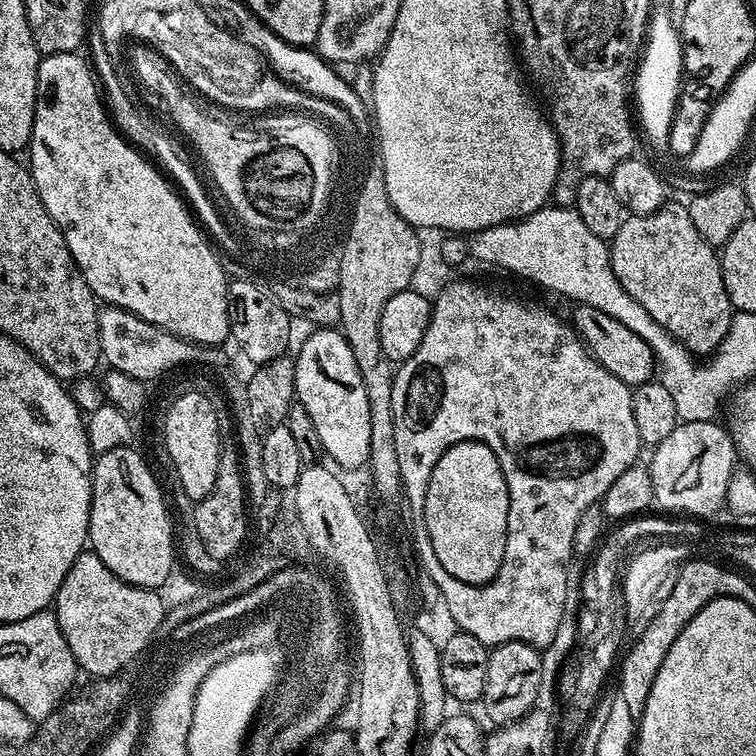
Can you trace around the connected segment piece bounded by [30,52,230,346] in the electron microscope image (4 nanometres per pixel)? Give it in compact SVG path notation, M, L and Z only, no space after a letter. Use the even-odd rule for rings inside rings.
M74 52L54 54L43 57L38 66L30 171L42 206L62 230L66 246L70 246L97 301L133 312L182 340L220 346L230 336L229 281L224 280L224 268L212 253L213 245L204 241L205 233L196 229L197 221L188 217L185 201L172 193L173 185L167 180L168 185L118 131L106 111L97 77L82 57Z

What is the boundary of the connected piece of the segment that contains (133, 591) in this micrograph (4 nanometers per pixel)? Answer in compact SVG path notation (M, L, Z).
M85 550L74 558L74 566L66 574L62 586L56 592L54 611L58 618L58 626L74 654L77 665L89 672L89 677L103 678L113 676L132 664L145 650L152 640L152 635L160 628L164 620L164 604L160 601L161 593L151 588L140 588L137 584L127 584L108 569L106 562L98 558L98 554Z

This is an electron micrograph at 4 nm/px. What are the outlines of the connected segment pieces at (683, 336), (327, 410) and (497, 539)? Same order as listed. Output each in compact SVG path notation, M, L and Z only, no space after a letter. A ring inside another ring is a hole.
M668 202L658 211L645 216L629 215L622 222L622 230L618 230L610 241L608 253L614 278L618 278L622 290L626 290L626 294L630 294L630 298L634 298L634 302L638 302L638 306L642 306L642 310L658 322L658 326L680 341L689 352L700 358L711 357L730 330L734 309L722 282L717 249L698 234L687 207L683 203Z
M321 328L313 331L313 336L304 340L300 353L295 353L296 362L296 400L304 407L306 414L318 429L318 438L322 438L325 457L333 465L341 464L344 468L364 468L370 454L370 402L366 398L366 386L354 362L354 350L346 342L344 333L332 328Z
M464 440L444 452L435 463L424 499L424 525L431 540L432 554L451 577L480 587L488 584L505 557L509 524L509 488L497 455L479 440Z

